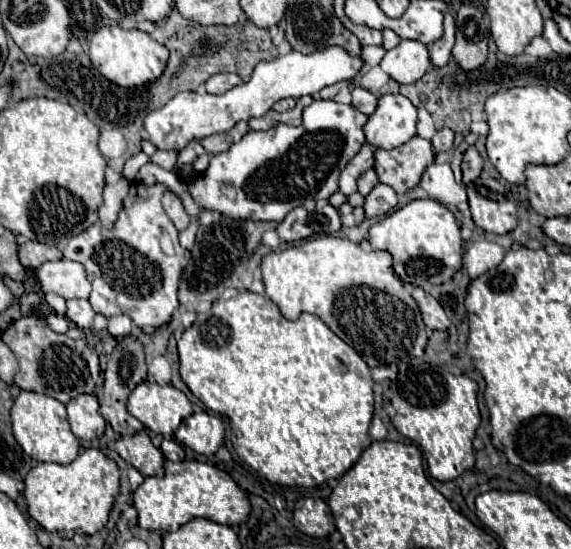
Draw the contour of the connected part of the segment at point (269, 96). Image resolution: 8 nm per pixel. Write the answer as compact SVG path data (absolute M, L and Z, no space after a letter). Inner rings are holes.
M326 47L312 55L290 51L284 57L258 63L248 83L242 83L222 95L210 95L210 93L200 95L194 91L178 93L164 107L148 113L144 119L144 127L150 133L150 141L156 149L180 153L190 141L196 139L200 141L214 133L226 133L238 121L250 121L252 117L266 115L278 99L286 99L286 97L298 99L304 95L318 95L318 91L328 85L334 85L344 79L354 79L360 67L362 67L362 57L350 57L342 47Z

